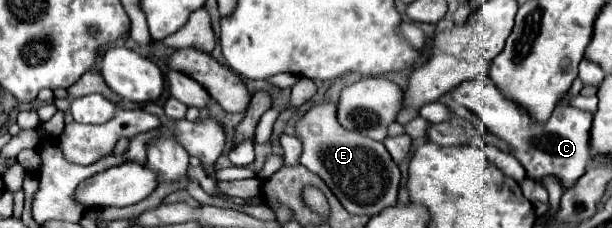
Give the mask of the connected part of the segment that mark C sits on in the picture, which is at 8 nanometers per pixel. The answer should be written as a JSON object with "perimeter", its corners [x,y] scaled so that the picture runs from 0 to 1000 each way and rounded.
{"perimeter":[[[799,333],[753,360],[753,377],[747,377],[737,412],[747,456],[776,491],[802,588],[815,596],[819,614],[838,640],[838,684],[855,719],[855,737],[868,781],[881,789],[884,772],[907,763],[926,825],[933,825],[943,798],[943,781],[956,763],[959,711],[966,693],[962,667],[962,570],[969,526],[966,491],[913,456],[891,553],[877,544],[845,456],[828,439],[809,386]]]}

